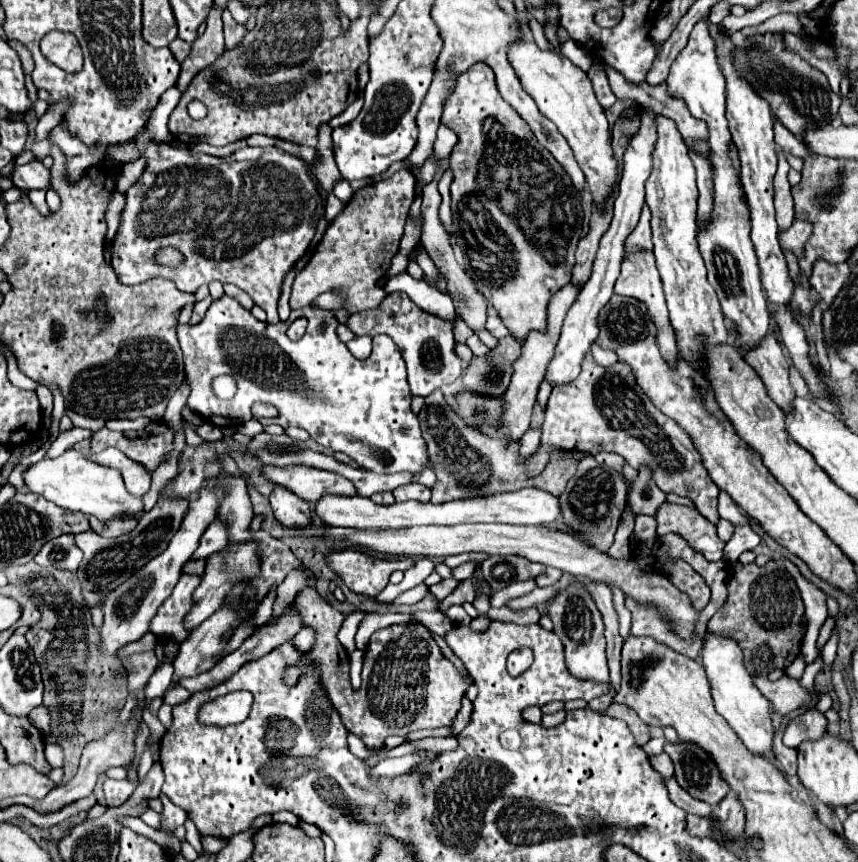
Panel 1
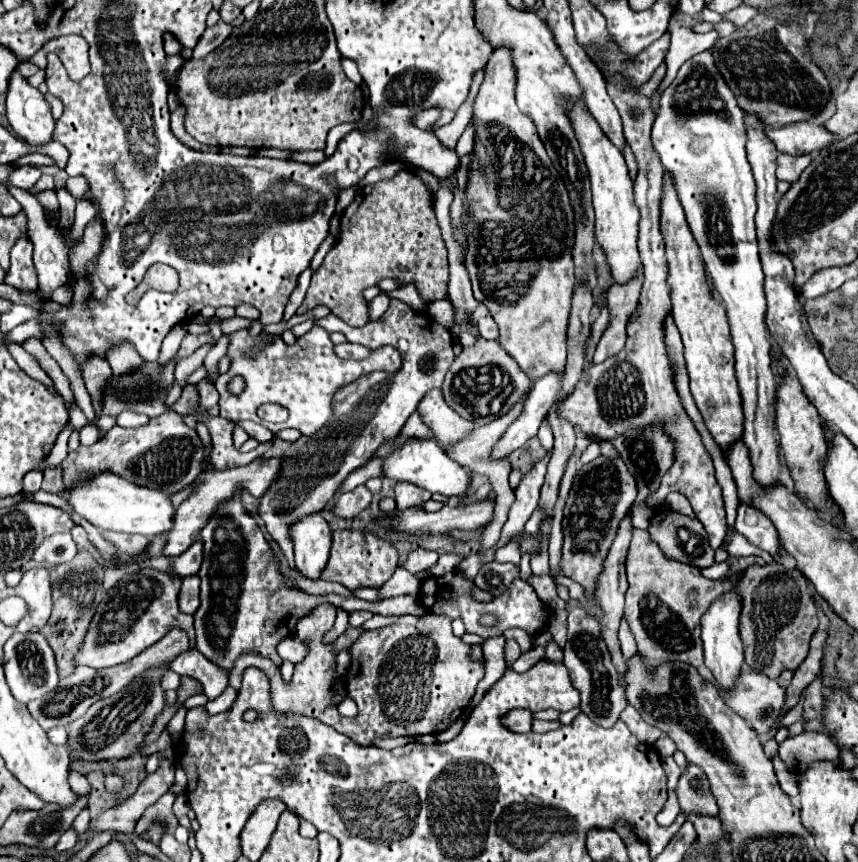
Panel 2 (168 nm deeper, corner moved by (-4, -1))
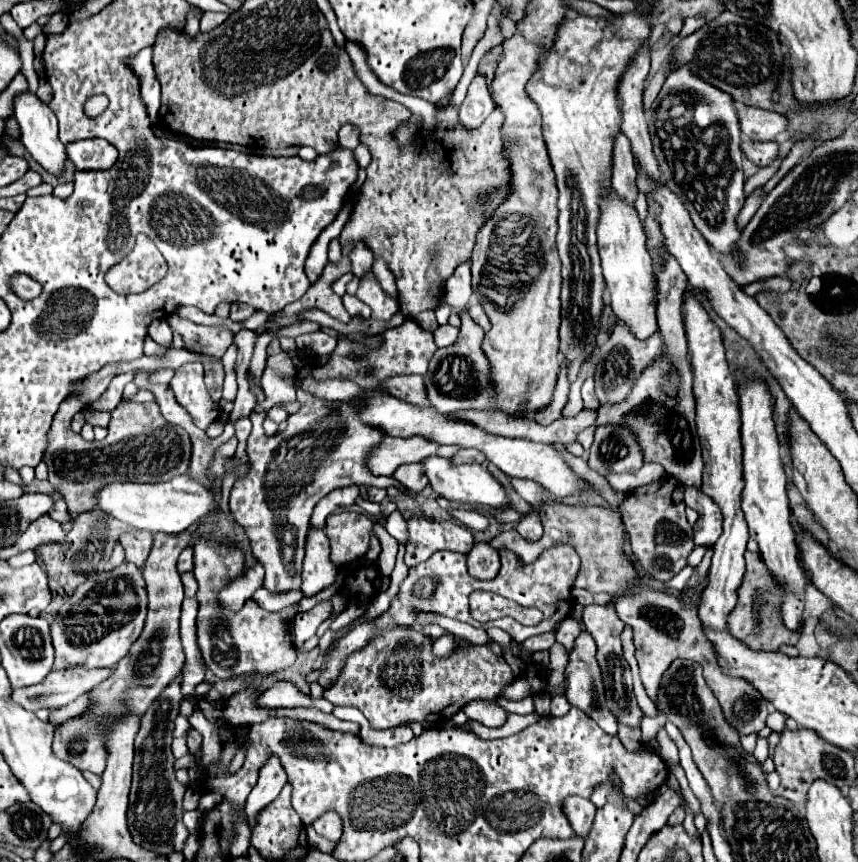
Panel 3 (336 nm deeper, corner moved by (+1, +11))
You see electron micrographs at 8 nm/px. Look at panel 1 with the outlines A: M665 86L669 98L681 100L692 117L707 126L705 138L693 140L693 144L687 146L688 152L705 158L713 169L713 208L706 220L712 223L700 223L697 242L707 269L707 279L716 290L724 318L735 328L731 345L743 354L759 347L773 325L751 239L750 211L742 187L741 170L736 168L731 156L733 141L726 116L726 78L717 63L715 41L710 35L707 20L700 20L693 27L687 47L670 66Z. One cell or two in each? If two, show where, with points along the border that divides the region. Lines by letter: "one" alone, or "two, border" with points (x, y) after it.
A: one

